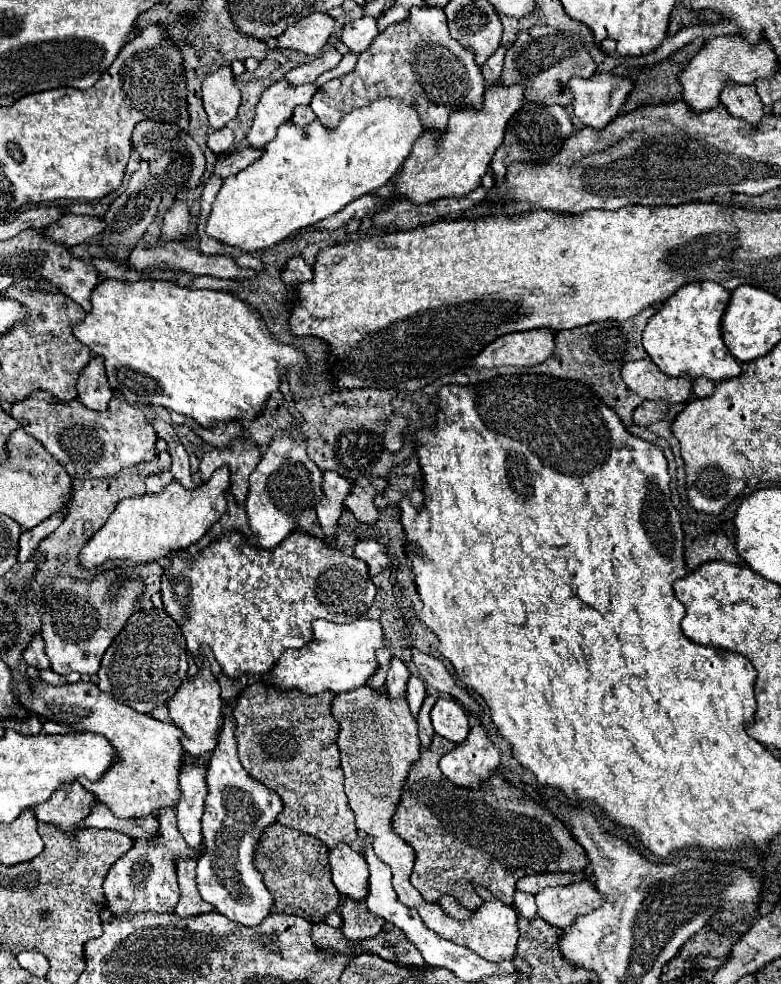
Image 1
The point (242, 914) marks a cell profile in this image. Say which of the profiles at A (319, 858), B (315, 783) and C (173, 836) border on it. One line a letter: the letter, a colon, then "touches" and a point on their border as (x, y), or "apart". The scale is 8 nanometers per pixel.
A: touches (260, 871)
B: touches (249, 773)
C: touches (202, 852)

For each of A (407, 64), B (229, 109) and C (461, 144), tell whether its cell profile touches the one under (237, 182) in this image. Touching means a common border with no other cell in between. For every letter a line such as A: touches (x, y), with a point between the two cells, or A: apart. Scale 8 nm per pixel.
A: touches (370, 103)
B: apart
C: touches (409, 152)

